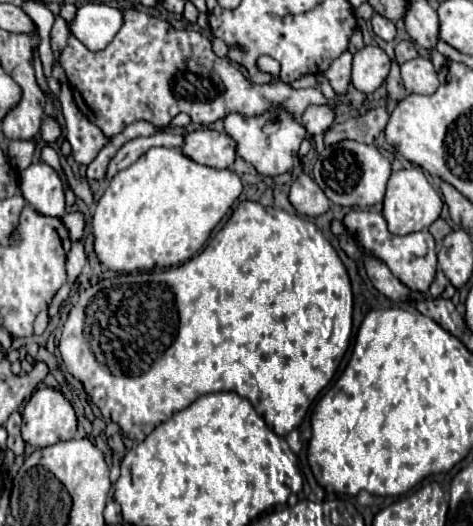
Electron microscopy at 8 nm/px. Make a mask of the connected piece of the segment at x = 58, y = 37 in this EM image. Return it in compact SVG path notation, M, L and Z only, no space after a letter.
M57 16L57 18L55 18L55 26L53 26L53 30L51 30L51 46L53 46L55 56L59 56L61 48L63 48L65 42L67 42L67 36L69 36L67 26L65 26L65 22Z

